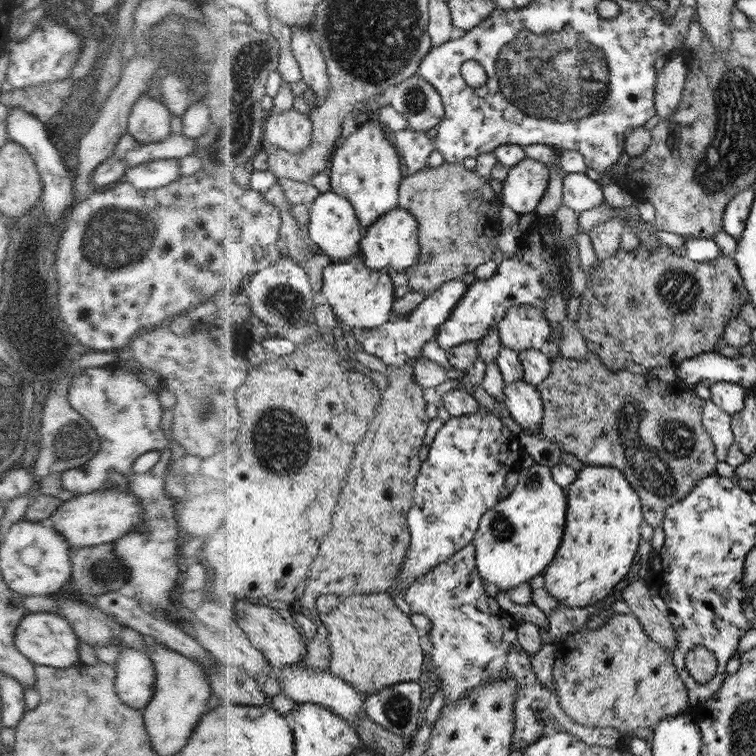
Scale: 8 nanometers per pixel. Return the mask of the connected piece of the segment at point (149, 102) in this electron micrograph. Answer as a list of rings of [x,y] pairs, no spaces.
[[[145,92],[132,105],[127,132],[141,143],[171,139],[170,118],[172,113],[162,99],[156,100]]]

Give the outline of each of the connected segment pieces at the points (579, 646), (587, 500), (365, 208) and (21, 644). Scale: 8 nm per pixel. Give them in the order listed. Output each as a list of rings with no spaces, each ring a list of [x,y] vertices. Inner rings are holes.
[[[614,613],[608,624],[605,624],[596,630],[585,627],[583,630],[578,630],[574,634],[566,636],[566,639],[561,643],[556,644],[555,661],[553,664],[553,679],[556,681],[557,693],[559,696],[560,707],[575,723],[580,725],[589,725],[600,728],[609,729],[610,727],[620,732],[622,736],[628,731],[636,731],[639,728],[654,727],[667,717],[676,717],[689,711],[691,705],[689,703],[689,690],[685,686],[684,680],[678,674],[677,665],[673,662],[673,653],[666,650],[642,628],[642,623],[631,613],[619,614]]]
[[[584,466],[578,470],[578,478],[568,487],[568,516],[566,517],[564,540],[557,550],[557,556],[544,572],[546,590],[562,606],[584,608],[606,599],[612,588],[632,572],[634,554],[640,542],[640,500],[633,485],[625,478],[623,471],[607,466]]]
[[[378,119],[368,120],[338,147],[331,163],[333,191],[353,202],[364,229],[372,227],[401,204],[402,182],[405,181],[403,160],[386,133]]]
[[[26,613],[16,628],[14,642],[16,648],[35,665],[53,666],[60,669],[80,663],[79,638],[70,623],[58,613]]]

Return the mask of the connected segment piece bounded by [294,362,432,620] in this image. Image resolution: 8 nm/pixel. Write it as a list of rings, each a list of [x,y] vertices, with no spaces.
[[[408,362],[397,368],[388,367],[388,387],[383,393],[378,416],[374,419],[366,439],[358,444],[353,467],[350,468],[346,486],[340,493],[335,514],[335,526],[324,539],[322,548],[312,566],[310,579],[302,595],[294,604],[315,620],[316,600],[324,594],[337,594],[347,597],[355,594],[378,593],[391,590],[402,574],[402,568],[409,558],[414,544],[414,533],[410,528],[410,511],[417,505],[417,482],[421,476],[423,460],[420,456],[424,448],[424,438],[428,434],[432,418],[428,416],[426,390],[416,380],[415,363]]]

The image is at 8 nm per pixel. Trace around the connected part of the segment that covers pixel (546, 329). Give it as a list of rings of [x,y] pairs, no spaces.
[[[530,304],[512,306],[506,316],[498,321],[497,327],[501,346],[518,352],[540,350],[552,332],[545,309]]]

